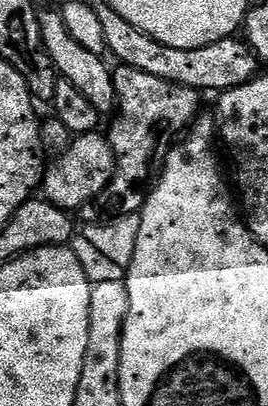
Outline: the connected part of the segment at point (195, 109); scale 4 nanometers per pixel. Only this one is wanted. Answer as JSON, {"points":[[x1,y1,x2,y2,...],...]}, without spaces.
{"points":[[117,65,112,70,112,79,116,89,118,113,111,119,112,127,106,130,106,137,116,154,116,172,112,175,106,194,118,205,124,206,120,207,123,213,139,214,148,199,148,191,158,170,160,141,165,138,168,144,175,143,196,121,201,113,201,95,182,84,158,80,158,76,138,72,138,68,129,66]]}

